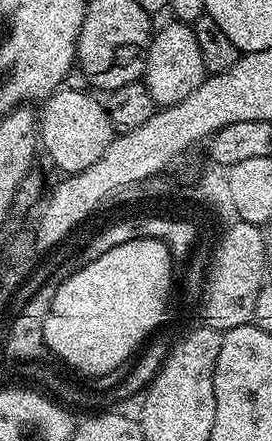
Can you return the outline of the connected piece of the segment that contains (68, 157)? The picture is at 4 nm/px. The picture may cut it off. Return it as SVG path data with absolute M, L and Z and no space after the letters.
M61 87L43 101L38 112L38 140L48 151L48 156L61 168L61 173L71 174L86 170L86 166L94 166L102 154L106 154L106 146L110 146L114 129L108 117L107 107L92 97L91 91L79 92Z

